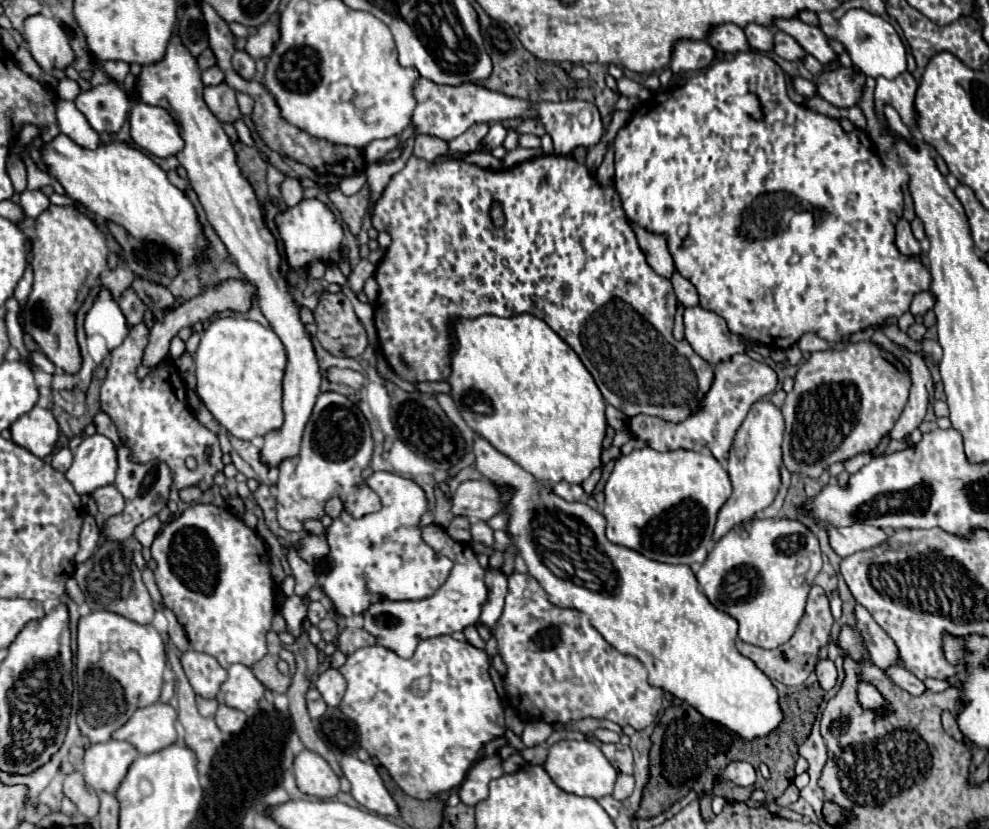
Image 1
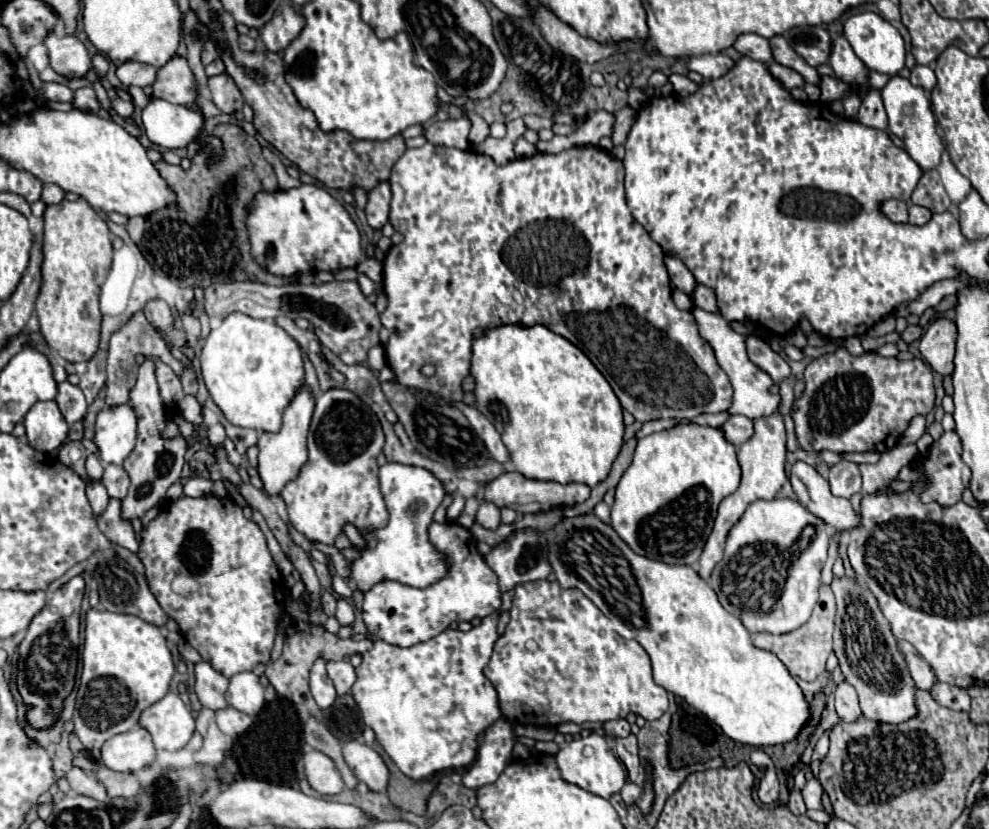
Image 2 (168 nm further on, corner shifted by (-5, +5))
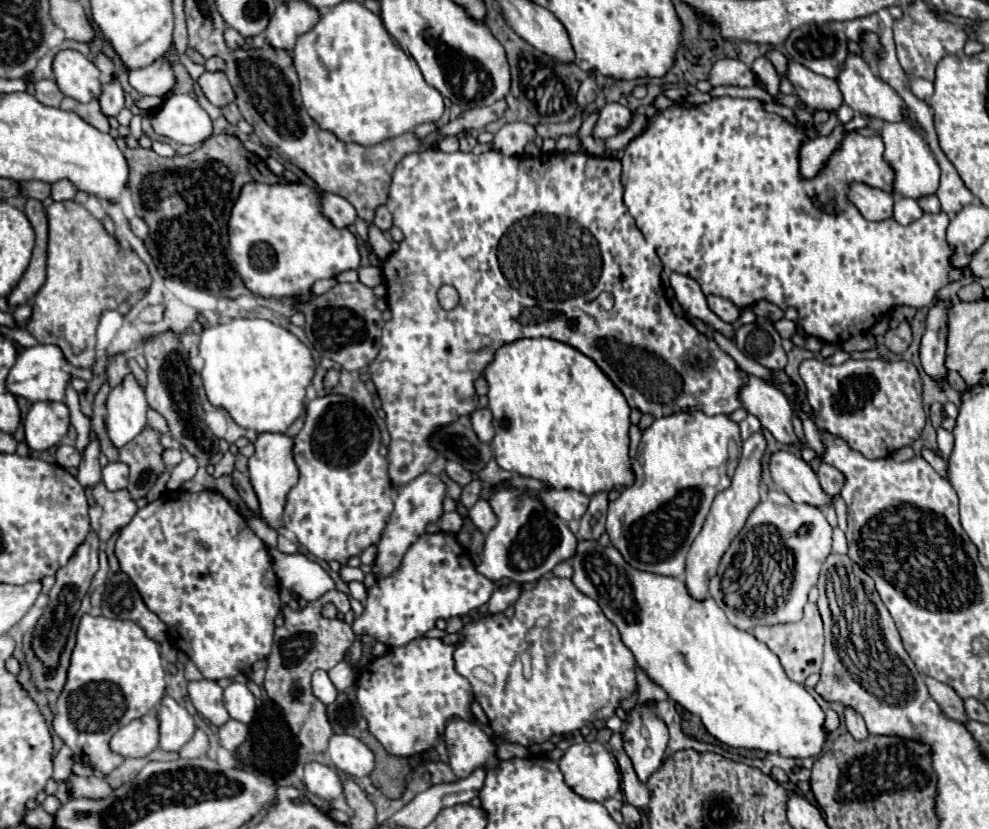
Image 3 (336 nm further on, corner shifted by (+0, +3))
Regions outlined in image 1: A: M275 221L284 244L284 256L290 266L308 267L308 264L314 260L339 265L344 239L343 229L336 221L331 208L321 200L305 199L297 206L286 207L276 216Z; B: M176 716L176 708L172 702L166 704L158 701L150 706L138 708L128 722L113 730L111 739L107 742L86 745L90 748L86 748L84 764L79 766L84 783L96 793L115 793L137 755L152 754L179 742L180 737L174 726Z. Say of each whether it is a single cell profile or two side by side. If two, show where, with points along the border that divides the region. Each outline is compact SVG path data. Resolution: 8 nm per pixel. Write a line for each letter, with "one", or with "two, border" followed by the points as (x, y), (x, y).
A: one
B: two, border (110, 739), (127, 741), (139, 754)

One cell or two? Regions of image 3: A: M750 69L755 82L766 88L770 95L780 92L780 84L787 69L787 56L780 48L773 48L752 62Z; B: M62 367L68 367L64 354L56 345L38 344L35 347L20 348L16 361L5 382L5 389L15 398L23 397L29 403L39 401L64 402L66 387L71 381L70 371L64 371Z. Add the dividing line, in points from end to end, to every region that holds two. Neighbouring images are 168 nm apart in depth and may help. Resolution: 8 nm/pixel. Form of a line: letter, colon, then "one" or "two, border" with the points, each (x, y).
A: two, border (764, 55), (773, 66), (783, 77)
B: one

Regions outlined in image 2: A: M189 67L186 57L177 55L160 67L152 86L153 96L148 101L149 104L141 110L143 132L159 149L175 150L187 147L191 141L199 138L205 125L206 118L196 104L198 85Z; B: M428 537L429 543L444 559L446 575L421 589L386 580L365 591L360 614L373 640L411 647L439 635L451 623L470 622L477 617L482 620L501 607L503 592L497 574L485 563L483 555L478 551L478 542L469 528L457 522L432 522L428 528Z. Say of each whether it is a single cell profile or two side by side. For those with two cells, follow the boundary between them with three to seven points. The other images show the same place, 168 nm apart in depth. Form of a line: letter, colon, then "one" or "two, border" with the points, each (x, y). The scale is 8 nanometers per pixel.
A: two, border (152, 98), (164, 98), (171, 102), (197, 108)
B: one

